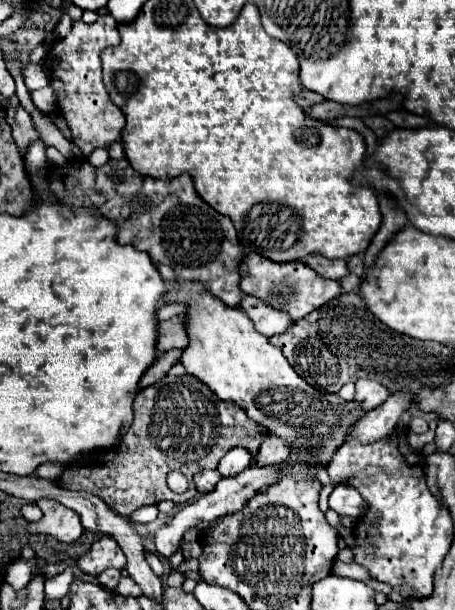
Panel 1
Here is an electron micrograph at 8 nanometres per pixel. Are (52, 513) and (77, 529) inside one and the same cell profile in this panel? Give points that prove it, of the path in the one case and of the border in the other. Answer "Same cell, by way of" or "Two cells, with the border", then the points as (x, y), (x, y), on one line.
Same cell, by way of (60, 530)

